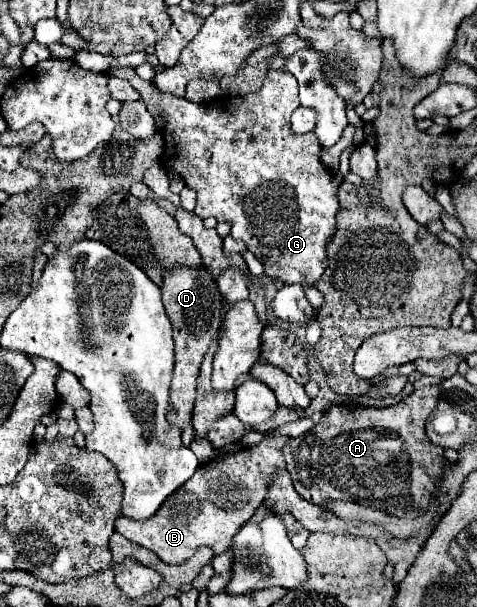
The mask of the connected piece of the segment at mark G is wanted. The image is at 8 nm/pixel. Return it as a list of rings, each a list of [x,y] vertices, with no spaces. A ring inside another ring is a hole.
[[[133,67],[109,69],[119,79],[129,81],[139,93],[155,119],[161,119],[159,131],[165,141],[163,161],[173,159],[173,171],[179,173],[187,187],[197,191],[195,213],[201,219],[215,217],[231,223],[231,237],[241,239],[247,249],[265,265],[265,275],[283,283],[315,285],[327,267],[327,241],[335,233],[335,215],[339,209],[337,187],[329,169],[319,159],[319,139],[315,133],[297,135],[289,127],[291,113],[299,107],[297,81],[289,71],[269,71],[259,91],[243,97],[225,97],[205,105],[195,105],[185,97],[163,93],[155,83],[143,81]]]

